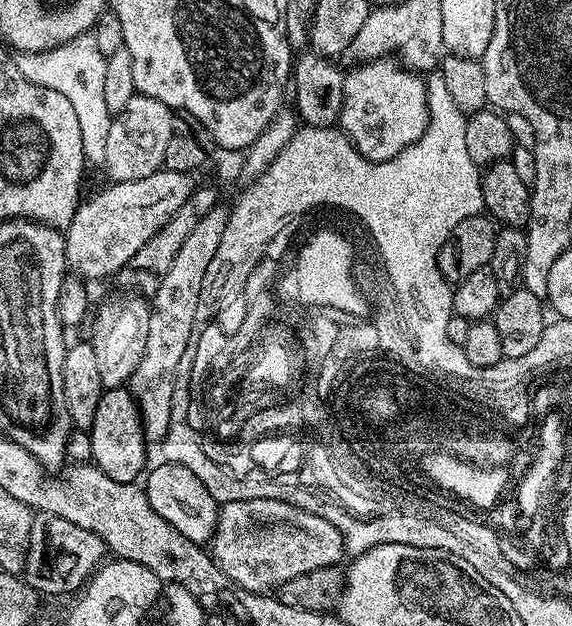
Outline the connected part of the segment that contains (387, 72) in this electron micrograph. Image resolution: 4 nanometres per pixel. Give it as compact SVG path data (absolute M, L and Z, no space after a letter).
M392 56L380 57L350 68L345 73L343 111L339 128L368 161L390 161L417 143L429 123L429 87L422 74L405 68Z

